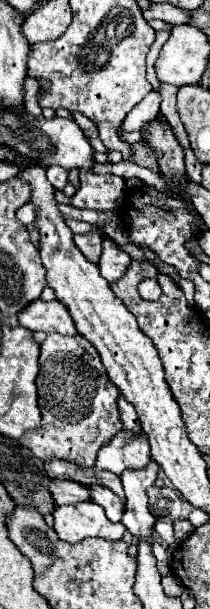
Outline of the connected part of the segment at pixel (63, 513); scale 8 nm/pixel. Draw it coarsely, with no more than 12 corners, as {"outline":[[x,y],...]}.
{"outline":[[94,502],[58,506],[54,530],[60,540],[122,540]]}

